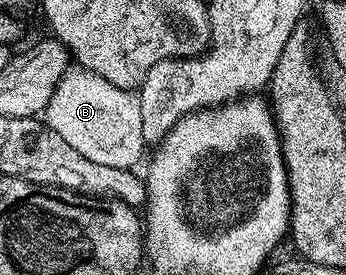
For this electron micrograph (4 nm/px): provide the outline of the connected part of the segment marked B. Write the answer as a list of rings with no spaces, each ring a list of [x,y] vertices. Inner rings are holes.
[[[68,69],[53,89],[45,122],[77,153],[97,165],[130,170],[138,163],[145,144],[141,133],[141,101],[134,90],[113,85],[92,71]]]

